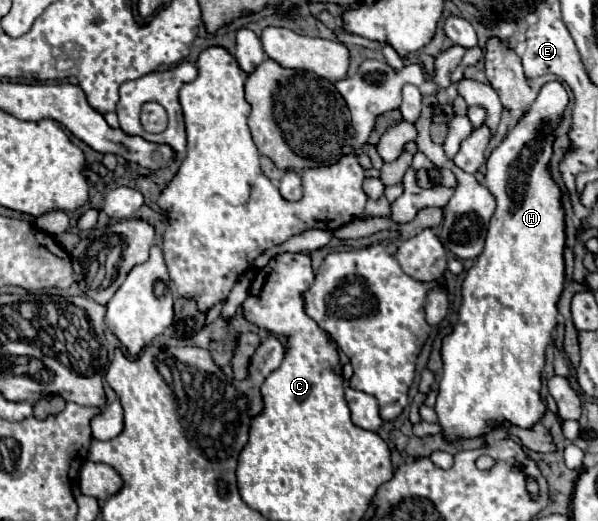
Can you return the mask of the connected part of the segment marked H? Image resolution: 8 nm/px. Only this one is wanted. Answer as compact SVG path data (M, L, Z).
M549 81L541 87L537 99L527 113L513 125L505 139L491 151L487 159L485 187L497 201L491 217L485 249L467 271L461 293L463 303L459 321L451 335L443 339L443 373L437 395L437 417L447 439L481 437L491 421L511 421L517 427L533 427L543 415L545 405L539 397L541 369L545 365L545 349L551 343L557 325L557 301L565 279L565 207L563 191L549 171L553 157L555 131L561 125L569 95L559 81Z

